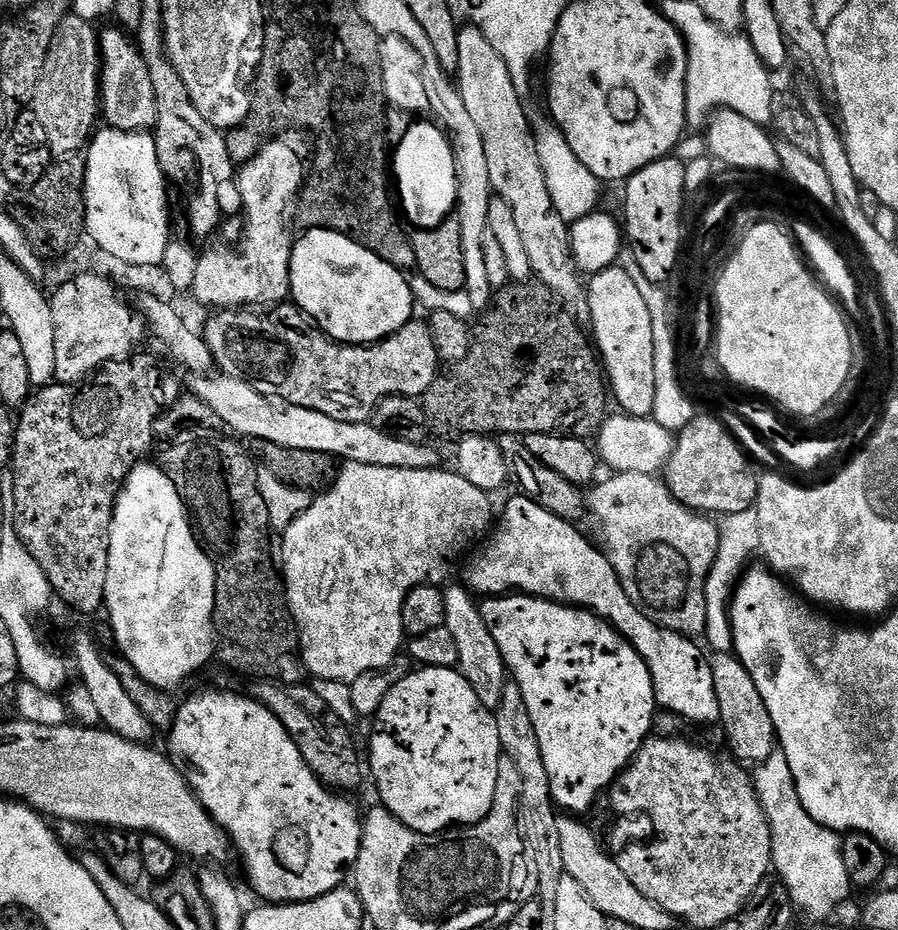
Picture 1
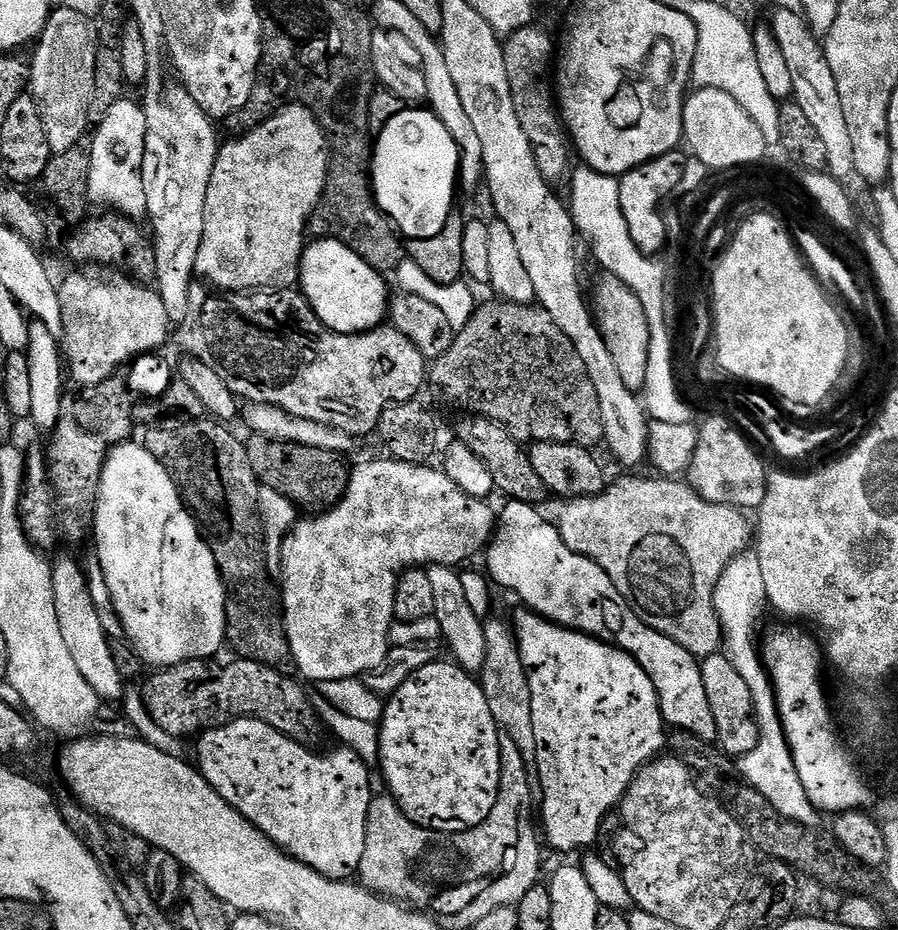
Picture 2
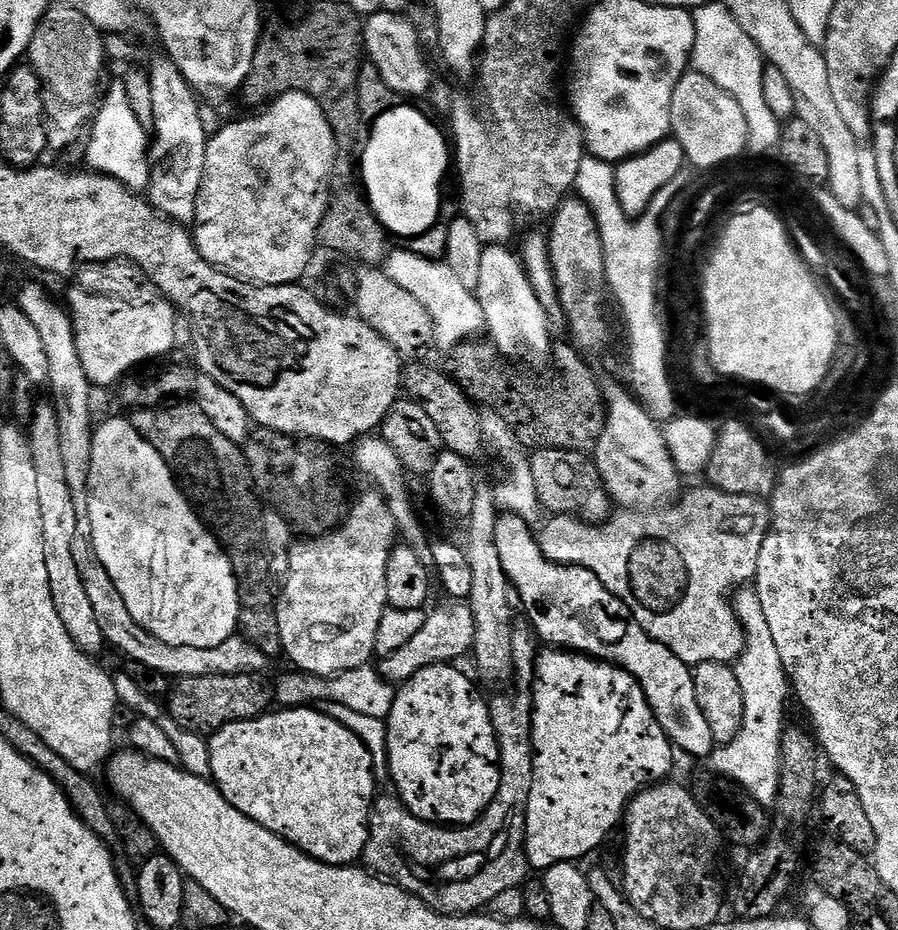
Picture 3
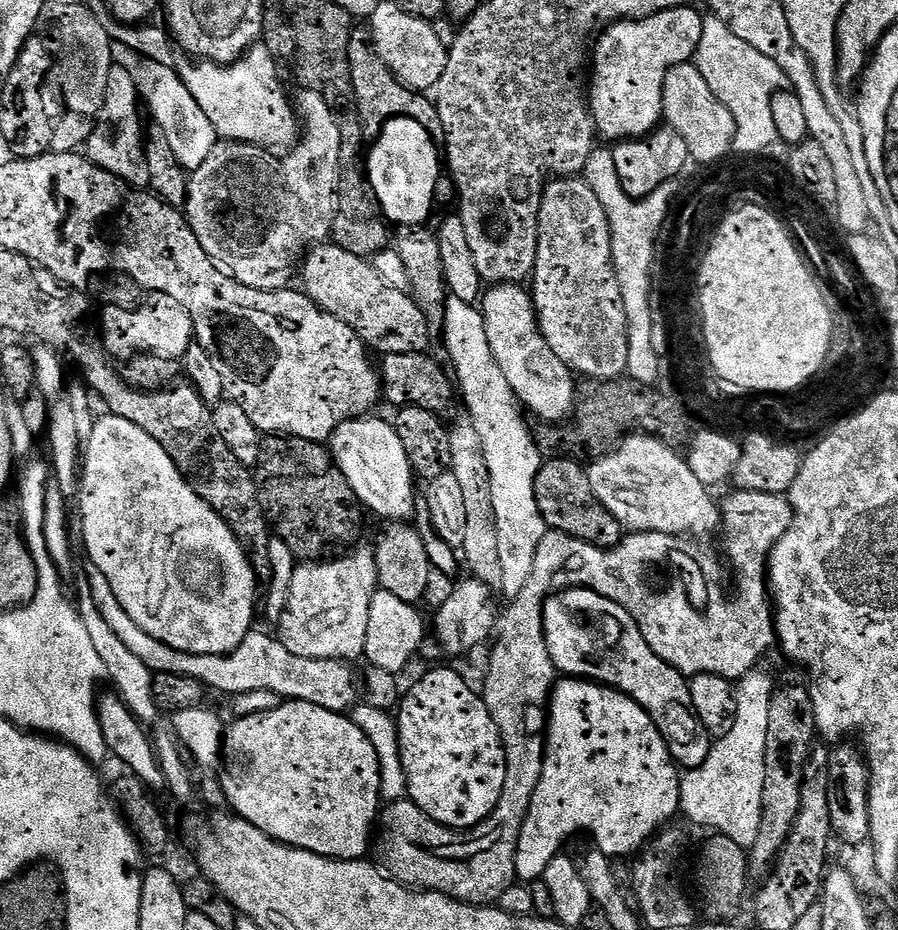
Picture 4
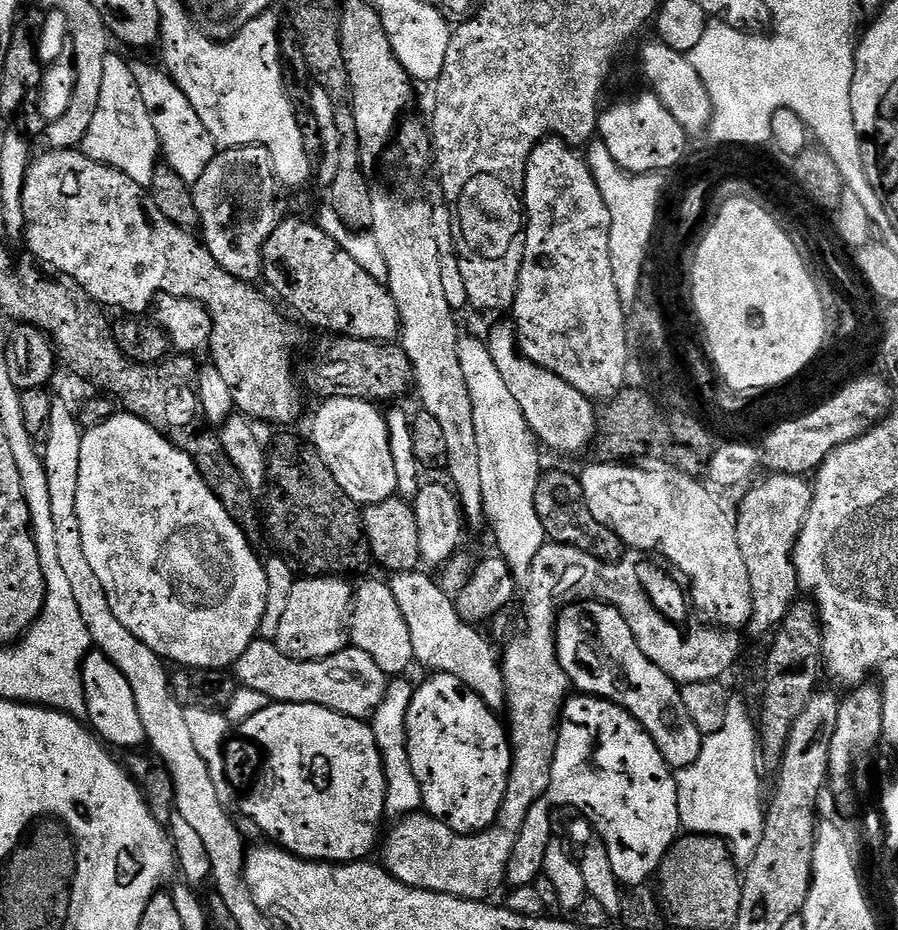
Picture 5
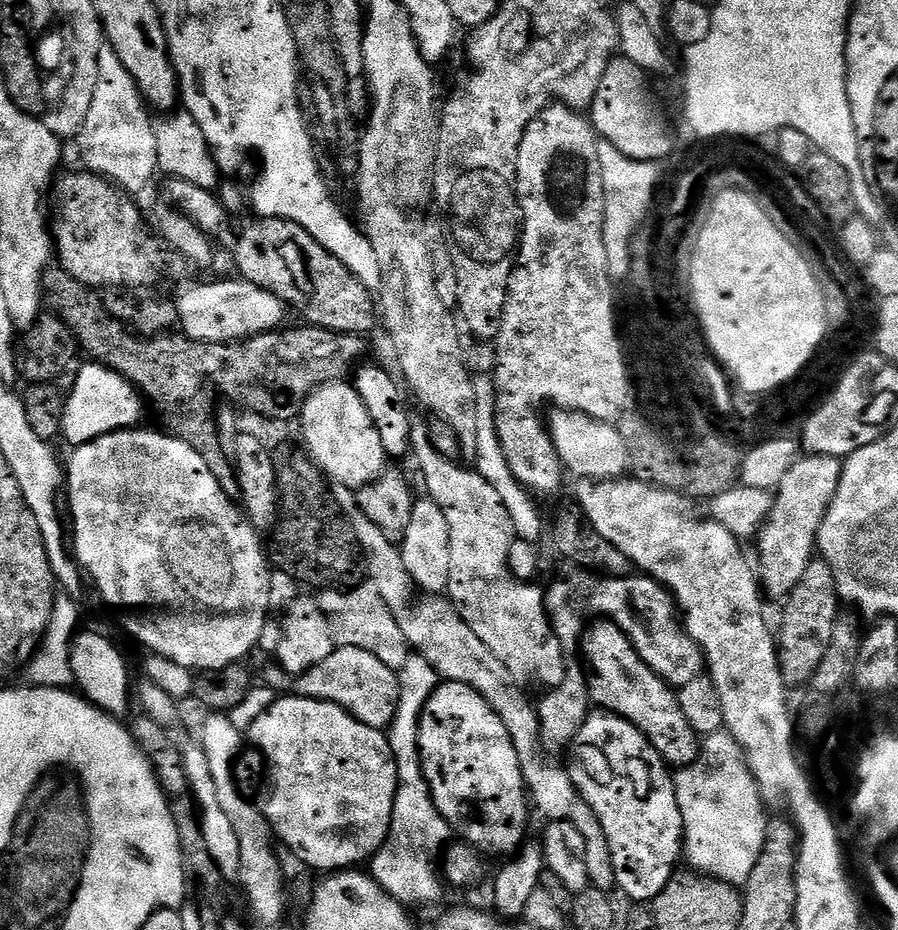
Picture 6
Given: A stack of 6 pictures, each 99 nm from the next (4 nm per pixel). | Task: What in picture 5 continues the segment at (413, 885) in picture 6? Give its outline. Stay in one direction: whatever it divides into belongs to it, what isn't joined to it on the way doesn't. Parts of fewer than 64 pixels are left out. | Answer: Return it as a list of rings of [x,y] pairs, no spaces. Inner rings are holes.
[[[396,678],[389,683],[386,698],[370,717],[374,742],[378,742],[380,757],[384,760],[384,777],[388,787],[388,796],[384,799],[384,811],[392,818],[403,818],[419,813],[424,802],[422,786],[418,786],[418,778],[414,778],[414,766],[410,766],[408,727],[406,726],[414,684],[404,679],[408,678]]]

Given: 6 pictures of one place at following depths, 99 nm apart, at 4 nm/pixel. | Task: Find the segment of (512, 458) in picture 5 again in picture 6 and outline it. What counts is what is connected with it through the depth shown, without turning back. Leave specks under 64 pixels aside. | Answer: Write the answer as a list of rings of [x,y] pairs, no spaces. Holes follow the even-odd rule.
[[[477,375],[475,381],[474,394],[478,402],[478,450],[474,461],[475,471],[479,472],[482,478],[486,478],[486,482],[490,482],[490,486],[494,486],[494,490],[498,490],[498,494],[502,494],[502,502],[510,514],[517,537],[529,542],[536,542],[540,531],[543,528],[545,531],[546,524],[545,521],[544,524],[540,521],[540,512],[536,509],[537,501],[532,493],[516,480],[508,465],[507,454],[503,452],[503,442],[497,428],[497,396],[493,377]]]

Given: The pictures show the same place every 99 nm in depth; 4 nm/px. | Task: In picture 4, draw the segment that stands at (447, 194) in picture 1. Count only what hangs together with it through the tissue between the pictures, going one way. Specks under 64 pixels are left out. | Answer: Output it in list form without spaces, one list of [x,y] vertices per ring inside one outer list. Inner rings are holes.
[[[400,116],[388,121],[371,144],[372,153],[368,156],[370,192],[385,220],[393,225],[404,224],[400,226],[427,225],[424,223],[432,216],[432,203],[440,184],[440,168],[442,172],[442,152],[437,141],[422,130],[418,122]]]

